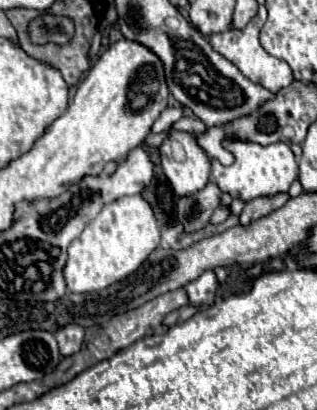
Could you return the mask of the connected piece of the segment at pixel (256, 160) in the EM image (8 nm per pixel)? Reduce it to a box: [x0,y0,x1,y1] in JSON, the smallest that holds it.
[211,139,299,201]

